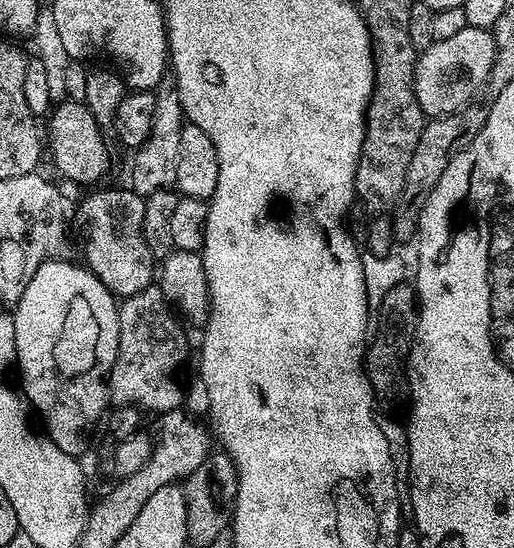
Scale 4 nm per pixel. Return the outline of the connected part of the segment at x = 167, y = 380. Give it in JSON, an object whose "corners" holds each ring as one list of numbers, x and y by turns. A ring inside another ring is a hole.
{"corners":[[157,285,120,300,119,349,107,380,109,399,114,404,139,407,145,413,175,411,182,406,183,383,177,378,189,355,189,339,173,313,174,308]]}

